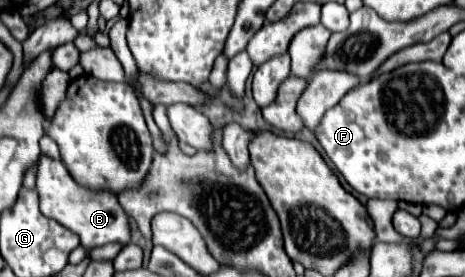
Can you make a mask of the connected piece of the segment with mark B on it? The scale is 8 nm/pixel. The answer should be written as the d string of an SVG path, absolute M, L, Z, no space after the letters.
M39 157L37 163L37 191L41 213L49 219L55 219L69 231L77 233L81 245L87 249L101 247L107 243L127 245L131 241L129 217L117 201L117 195L111 191L95 191L79 185L65 169L61 161L51 161L49 157Z

